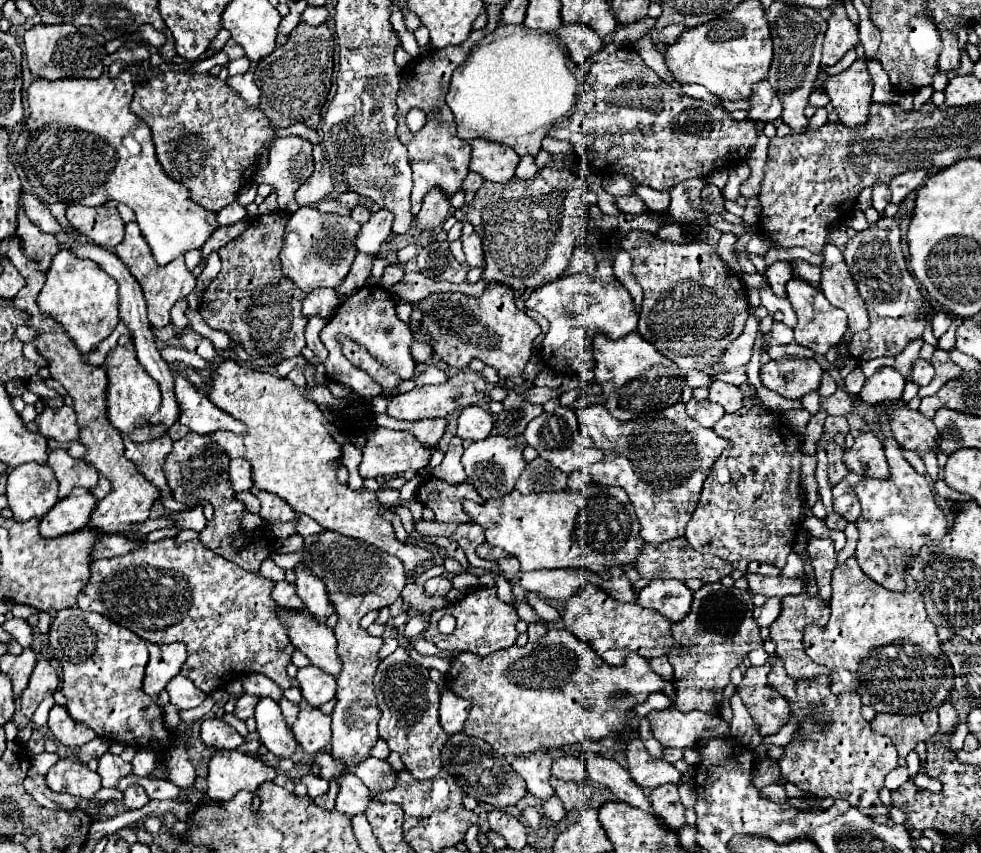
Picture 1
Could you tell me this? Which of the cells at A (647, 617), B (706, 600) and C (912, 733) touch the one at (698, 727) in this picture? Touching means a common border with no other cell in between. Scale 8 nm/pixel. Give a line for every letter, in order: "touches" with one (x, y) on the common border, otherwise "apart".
A: apart
B: touches (693, 710)
C: apart

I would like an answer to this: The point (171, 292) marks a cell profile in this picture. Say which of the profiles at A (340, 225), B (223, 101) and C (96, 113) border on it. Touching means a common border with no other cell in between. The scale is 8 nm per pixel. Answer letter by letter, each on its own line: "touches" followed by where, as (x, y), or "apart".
A: apart
B: apart
C: touches (151, 250)

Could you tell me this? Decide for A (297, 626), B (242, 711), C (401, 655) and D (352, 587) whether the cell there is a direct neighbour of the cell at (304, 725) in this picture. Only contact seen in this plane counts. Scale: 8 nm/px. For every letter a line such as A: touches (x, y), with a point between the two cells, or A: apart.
A: apart
B: apart
C: apart
D: touches (330, 727)

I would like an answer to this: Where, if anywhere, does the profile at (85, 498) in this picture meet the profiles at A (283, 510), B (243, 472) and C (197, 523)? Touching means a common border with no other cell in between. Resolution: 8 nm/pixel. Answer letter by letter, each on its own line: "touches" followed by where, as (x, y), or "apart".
A: apart
B: apart
C: apart

